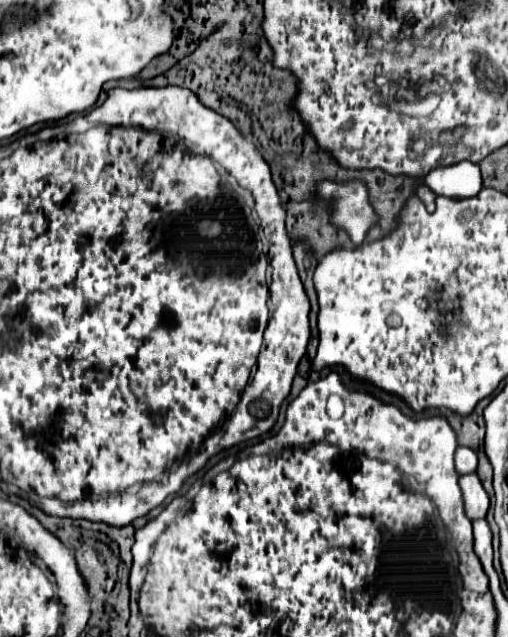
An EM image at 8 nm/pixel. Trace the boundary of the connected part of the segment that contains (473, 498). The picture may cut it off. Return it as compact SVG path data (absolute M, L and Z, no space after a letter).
M475 473L471 475L463 475L459 479L459 485L461 485L461 491L463 491L463 501L465 501L465 515L471 519L471 521L477 521L477 519L483 519L487 509L489 509L489 497L479 481L479 477Z

